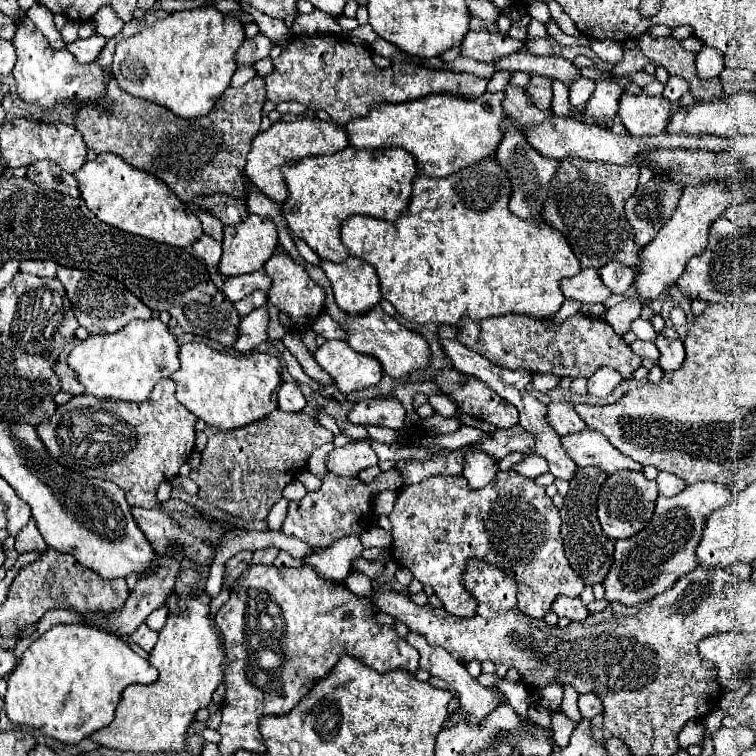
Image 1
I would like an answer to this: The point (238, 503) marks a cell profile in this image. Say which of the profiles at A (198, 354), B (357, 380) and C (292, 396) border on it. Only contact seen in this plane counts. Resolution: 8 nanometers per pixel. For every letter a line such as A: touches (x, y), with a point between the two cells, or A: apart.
A: touches (241, 425)
B: apart
C: touches (289, 411)

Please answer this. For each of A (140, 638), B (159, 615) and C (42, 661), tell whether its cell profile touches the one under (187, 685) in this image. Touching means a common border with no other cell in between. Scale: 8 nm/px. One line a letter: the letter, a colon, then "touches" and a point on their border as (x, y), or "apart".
A: touches (155, 643)
B: touches (164, 623)
C: touches (124, 689)

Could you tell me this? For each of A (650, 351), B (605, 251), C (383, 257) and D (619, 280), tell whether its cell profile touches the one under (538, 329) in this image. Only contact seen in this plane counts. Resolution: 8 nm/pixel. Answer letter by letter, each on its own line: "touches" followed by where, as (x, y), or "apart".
A: touches (634, 352)
B: apart
C: touches (502, 315)
D: apart

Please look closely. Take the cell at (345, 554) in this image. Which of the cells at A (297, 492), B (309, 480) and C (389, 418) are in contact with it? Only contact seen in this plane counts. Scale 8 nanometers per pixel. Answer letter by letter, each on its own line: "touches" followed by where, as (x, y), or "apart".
A: apart
B: apart
C: apart

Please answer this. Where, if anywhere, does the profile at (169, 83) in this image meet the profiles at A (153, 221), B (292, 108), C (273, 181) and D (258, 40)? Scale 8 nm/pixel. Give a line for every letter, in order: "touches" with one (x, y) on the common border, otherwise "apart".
A: apart
B: apart
C: apart
D: touches (236, 52)

